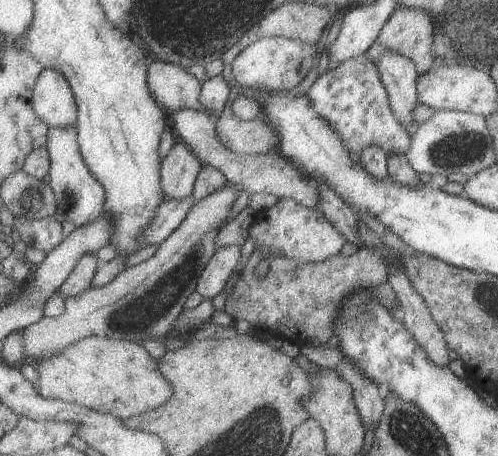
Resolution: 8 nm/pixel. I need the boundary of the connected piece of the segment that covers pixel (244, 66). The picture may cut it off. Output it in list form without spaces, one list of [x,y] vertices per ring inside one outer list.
[[[277,36],[260,39],[239,54],[232,65],[234,79],[243,89],[259,91],[294,90],[301,85],[309,71],[317,65],[320,56],[317,45]]]

